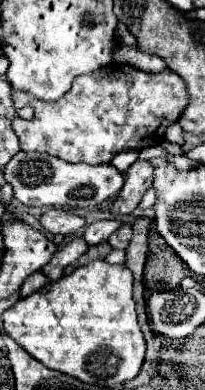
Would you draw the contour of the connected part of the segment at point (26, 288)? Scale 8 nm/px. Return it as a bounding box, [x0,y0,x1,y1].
[20,271,48,297]

